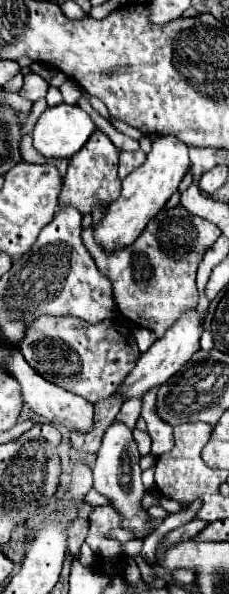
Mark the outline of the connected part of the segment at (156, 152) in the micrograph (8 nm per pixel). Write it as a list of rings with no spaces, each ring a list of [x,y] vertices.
[[[174,134],[154,138],[146,162],[122,180],[120,198],[108,206],[104,220],[94,228],[96,242],[100,242],[100,246],[104,246],[106,250],[116,250],[120,246],[132,244],[150,222],[150,218],[154,218],[170,200],[170,196],[178,190],[178,184],[186,176],[188,166],[188,146],[180,138],[176,138]]]

